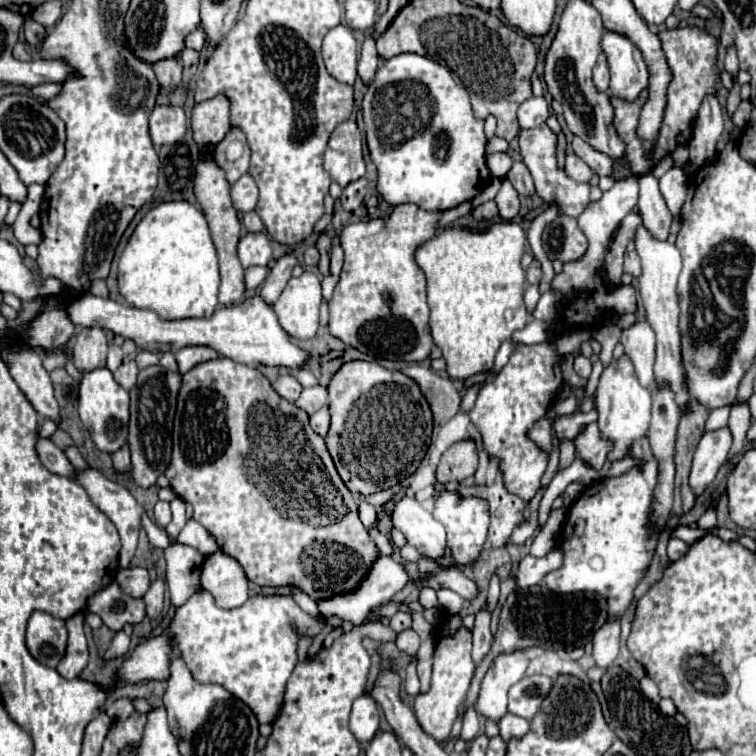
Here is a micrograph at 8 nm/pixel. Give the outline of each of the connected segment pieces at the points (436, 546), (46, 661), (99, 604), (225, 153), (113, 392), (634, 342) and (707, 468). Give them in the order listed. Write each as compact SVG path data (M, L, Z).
M404 496L398 500L392 510L392 522L420 554L430 558L442 558L446 554L444 526L426 508L422 508L416 498Z
M34 612L28 620L26 646L30 654L44 666L56 668L66 654L68 630L66 622L48 612Z
M114 580L98 590L92 598L88 598L84 612L98 614L112 632L120 632L126 624L136 626L144 620L146 604L142 598L126 594L122 586Z
M232 126L224 140L214 150L214 160L224 168L226 178L230 184L234 184L242 174L248 172L250 166L250 148L246 144L246 136L240 128Z
M96 368L82 374L80 380L80 394L78 394L78 414L86 428L92 428L92 440L102 452L114 452L118 450L128 436L128 408L130 398L128 392L114 380L112 372L108 368Z
M636 320L630 328L622 330L624 352L630 356L636 376L642 386L650 386L654 382L652 366L654 366L654 348L656 348L656 336L648 320Z
M720 428L706 432L694 452L694 462L690 470L690 488L694 494L702 494L704 488L714 480L718 468L726 462L728 450L732 446L730 428Z

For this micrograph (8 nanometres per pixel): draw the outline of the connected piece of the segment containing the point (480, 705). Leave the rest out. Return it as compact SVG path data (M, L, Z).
M526 648L514 650L510 654L498 654L494 658L492 666L488 668L482 680L480 696L476 702L476 708L484 718L492 718L498 722L498 718L506 714L508 688L524 678L526 668L528 668Z

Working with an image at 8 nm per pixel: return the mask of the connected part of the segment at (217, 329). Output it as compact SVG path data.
M84 294L82 298L76 298L70 302L68 306L68 314L72 318L74 324L80 324L80 326L98 326L98 328L104 328L104 330L110 330L114 332L116 336L122 336L122 338L130 338L136 342L138 348L142 350L150 350L150 352L176 352L180 350L182 346L196 346L196 344L202 344L202 346L210 346L214 348L220 356L226 356L234 362L240 362L240 364L248 364L248 366L258 366L258 364L264 364L264 366L286 366L286 368L292 368L296 370L300 364L304 364L304 360L308 358L308 354L300 348L296 348L290 340L288 340L288 334L282 330L282 326L278 324L278 318L272 310L270 304L266 304L258 294L252 296L252 298L246 298L244 302L236 302L232 306L222 306L218 308L210 318L184 318L184 320L162 320L156 312L150 312L150 310L140 310L140 308L134 308L134 306L124 306L120 302L114 302L110 298L98 298L94 294Z

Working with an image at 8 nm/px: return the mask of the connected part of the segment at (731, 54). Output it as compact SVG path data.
M730 44L730 46L728 46L726 60L724 60L724 68L726 68L732 76L736 76L736 74L738 74L738 54L736 54L734 44Z

